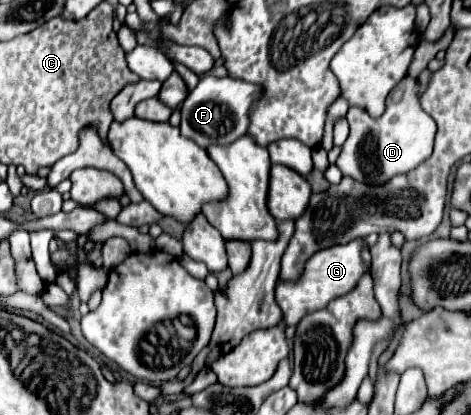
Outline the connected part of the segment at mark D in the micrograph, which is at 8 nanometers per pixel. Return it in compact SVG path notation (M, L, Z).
M408 75L394 87L394 91L390 91L386 111L380 115L380 119L372 119L358 107L348 109L346 119L350 123L350 135L344 141L342 153L336 161L336 167L342 171L342 175L358 181L364 179L370 185L382 185L390 177L418 167L432 155L436 123L426 111L422 111L418 91L418 81Z

